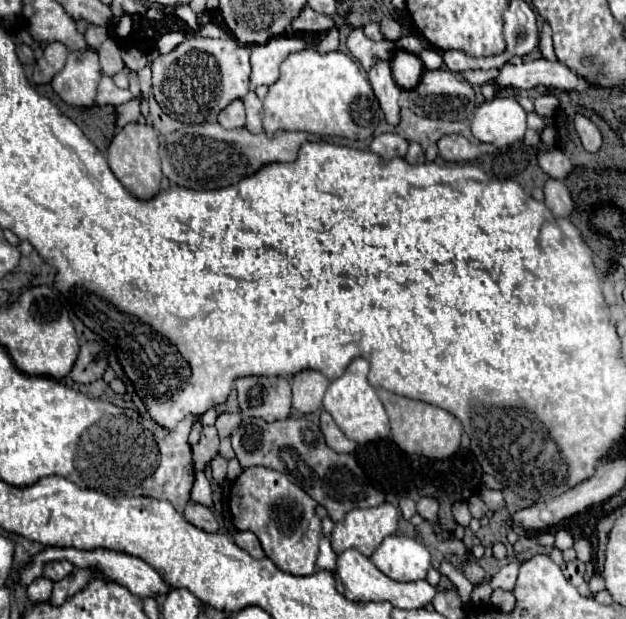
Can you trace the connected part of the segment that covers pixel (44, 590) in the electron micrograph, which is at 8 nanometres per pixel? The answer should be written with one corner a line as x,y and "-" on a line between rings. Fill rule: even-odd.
37,577
29,587
27,587
27,595
33,603
41,603
41,601
49,601
53,591
53,581
45,579
45,577

